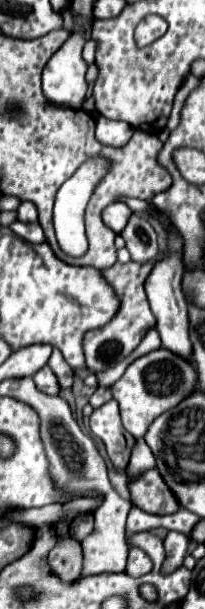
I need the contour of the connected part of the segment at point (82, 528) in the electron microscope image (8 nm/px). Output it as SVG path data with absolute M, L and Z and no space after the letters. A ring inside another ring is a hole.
M80 514L73 521L73 537L77 540L83 540L87 534L93 530L93 516L89 514Z

